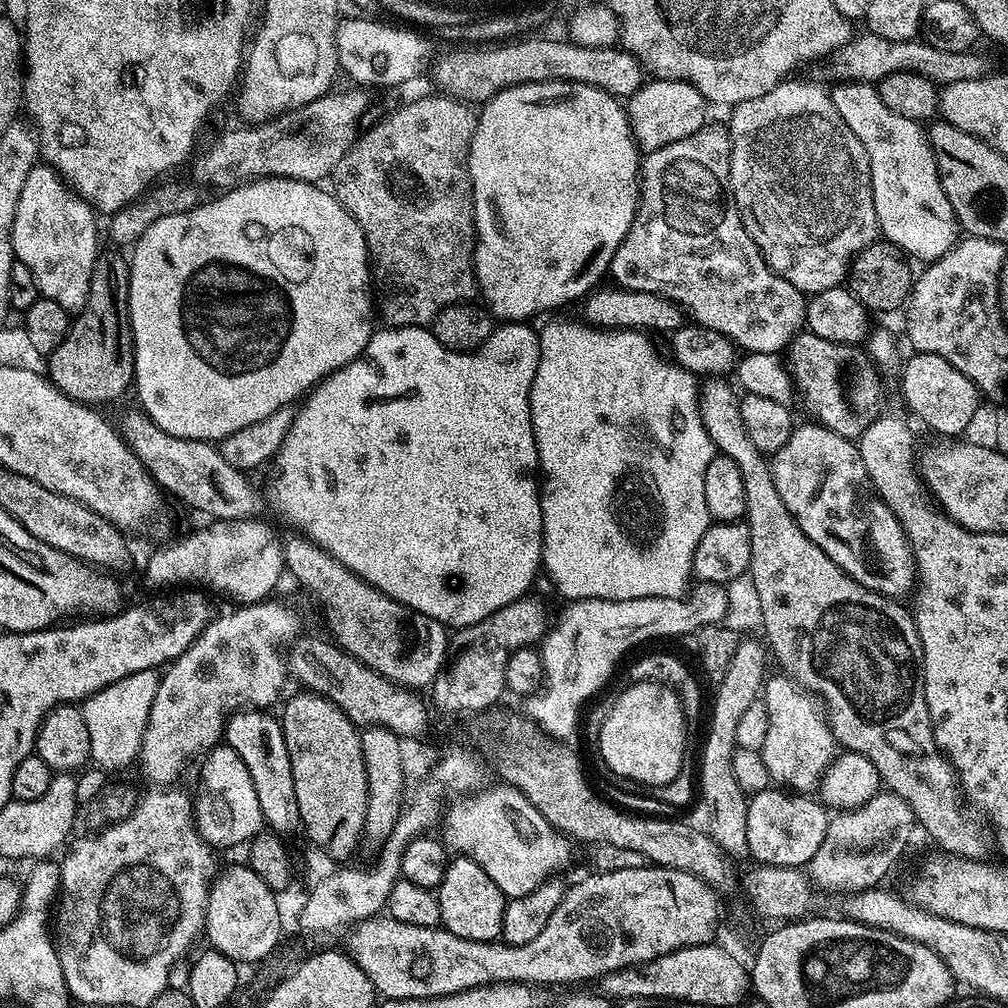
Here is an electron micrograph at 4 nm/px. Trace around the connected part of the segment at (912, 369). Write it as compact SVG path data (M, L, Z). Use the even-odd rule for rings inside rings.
M916 352L912 354L902 374L902 392L909 408L934 431L946 438L956 438L976 416L982 403L977 388L960 370L936 354Z

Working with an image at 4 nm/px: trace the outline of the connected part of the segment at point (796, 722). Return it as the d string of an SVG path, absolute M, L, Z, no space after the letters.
M770 688L766 692L770 726L766 726L766 742L762 749L766 770L773 785L783 786L796 794L815 793L824 779L825 772L838 756L836 738L827 719L820 718L816 724L816 740L815 734L808 732L803 718L796 716L794 709L784 708L784 700L780 697L779 690Z

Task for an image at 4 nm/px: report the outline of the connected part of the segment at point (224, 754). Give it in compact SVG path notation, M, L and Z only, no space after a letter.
M227 744L216 745L204 759L198 794L196 793L193 803L193 816L196 818L196 828L200 836L218 850L249 843L257 833L263 831L265 823L246 764Z

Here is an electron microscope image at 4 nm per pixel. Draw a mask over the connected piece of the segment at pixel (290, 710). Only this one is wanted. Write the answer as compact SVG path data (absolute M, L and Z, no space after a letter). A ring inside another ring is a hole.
M300 690L297 696L286 700L284 713L279 713L278 719L290 754L294 798L298 798L303 831L308 831L309 838L325 852L327 859L347 861L364 836L368 805L360 732L343 710L317 692Z

